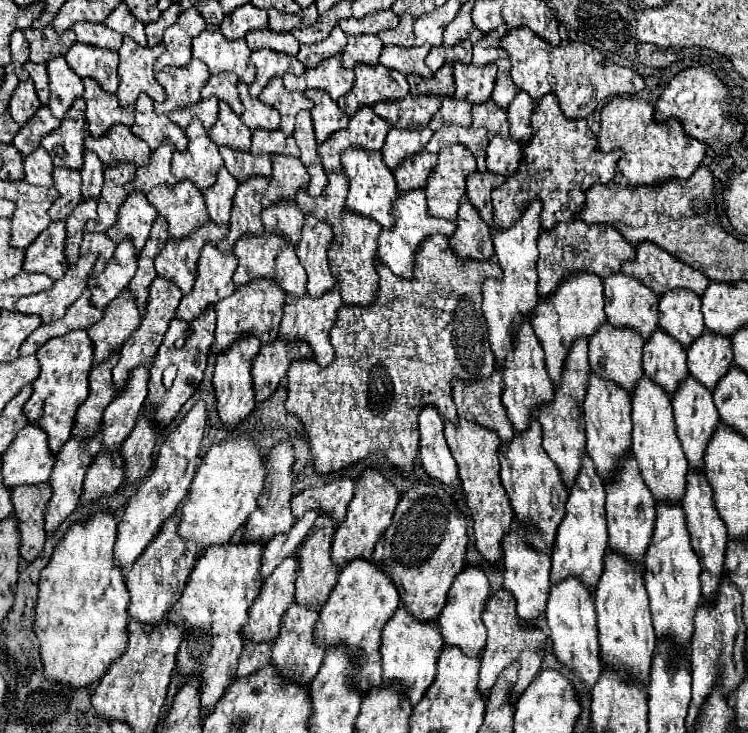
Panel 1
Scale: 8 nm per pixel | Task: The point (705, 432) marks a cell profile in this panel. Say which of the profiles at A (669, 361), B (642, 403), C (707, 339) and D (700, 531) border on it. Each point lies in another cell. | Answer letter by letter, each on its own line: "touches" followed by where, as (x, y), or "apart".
A: touches (679, 384)
B: touches (676, 433)
C: touches (700, 382)
D: touches (695, 468)

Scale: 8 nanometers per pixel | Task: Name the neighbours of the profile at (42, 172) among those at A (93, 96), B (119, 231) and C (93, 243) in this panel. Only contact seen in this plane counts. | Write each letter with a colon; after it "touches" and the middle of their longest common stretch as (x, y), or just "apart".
A: apart
B: apart
C: apart

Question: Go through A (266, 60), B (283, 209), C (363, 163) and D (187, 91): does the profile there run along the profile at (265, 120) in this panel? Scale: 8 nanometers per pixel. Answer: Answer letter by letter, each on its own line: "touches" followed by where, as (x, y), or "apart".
A: touches (249, 93)
B: apart
C: apart
D: apart

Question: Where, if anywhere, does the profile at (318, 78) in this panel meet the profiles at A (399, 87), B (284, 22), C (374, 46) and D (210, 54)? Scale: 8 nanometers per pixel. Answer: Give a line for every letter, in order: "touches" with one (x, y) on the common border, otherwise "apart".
A: touches (351, 86)
B: apart
C: touches (343, 64)
D: apart

